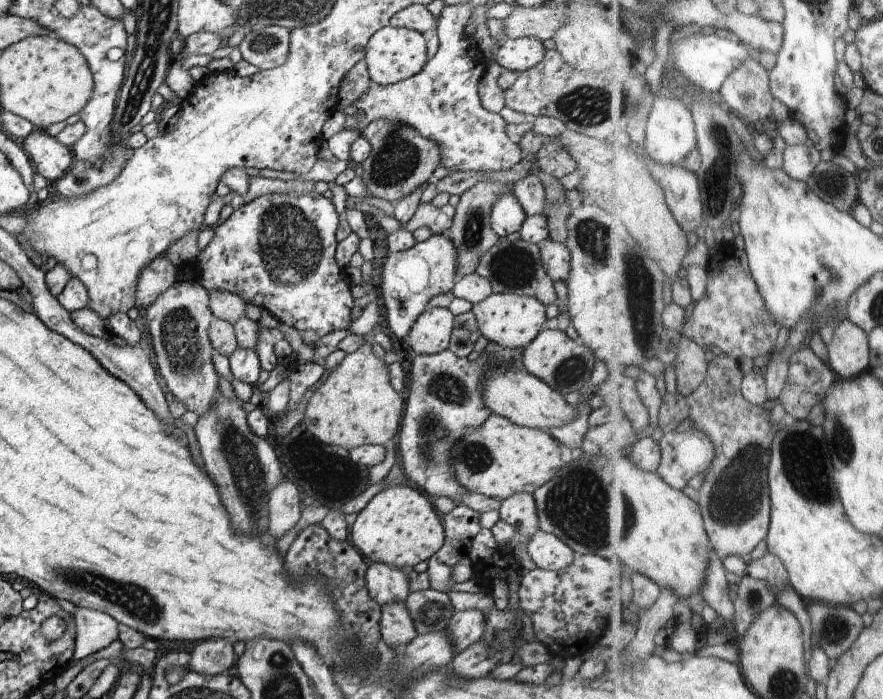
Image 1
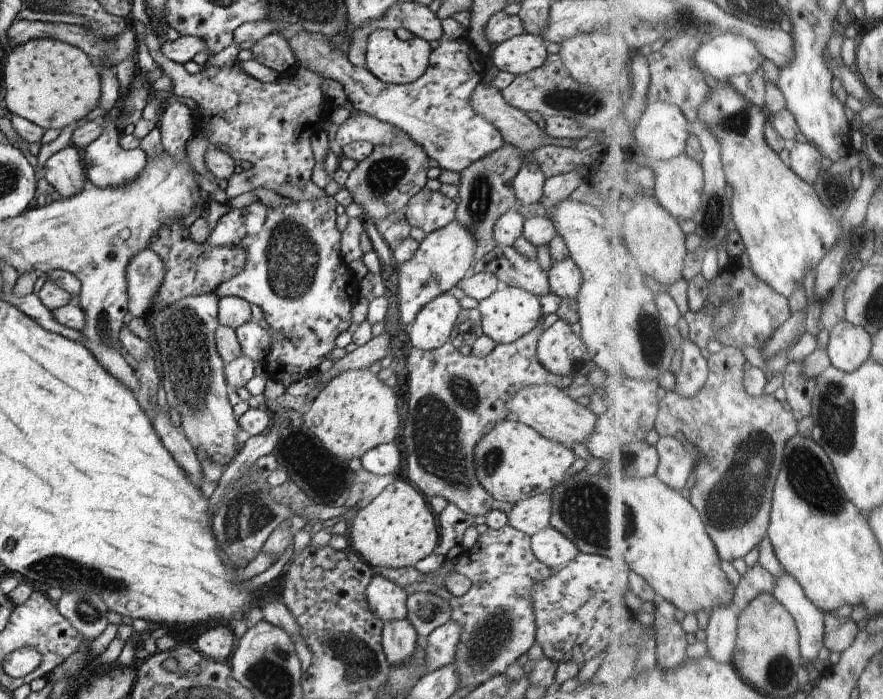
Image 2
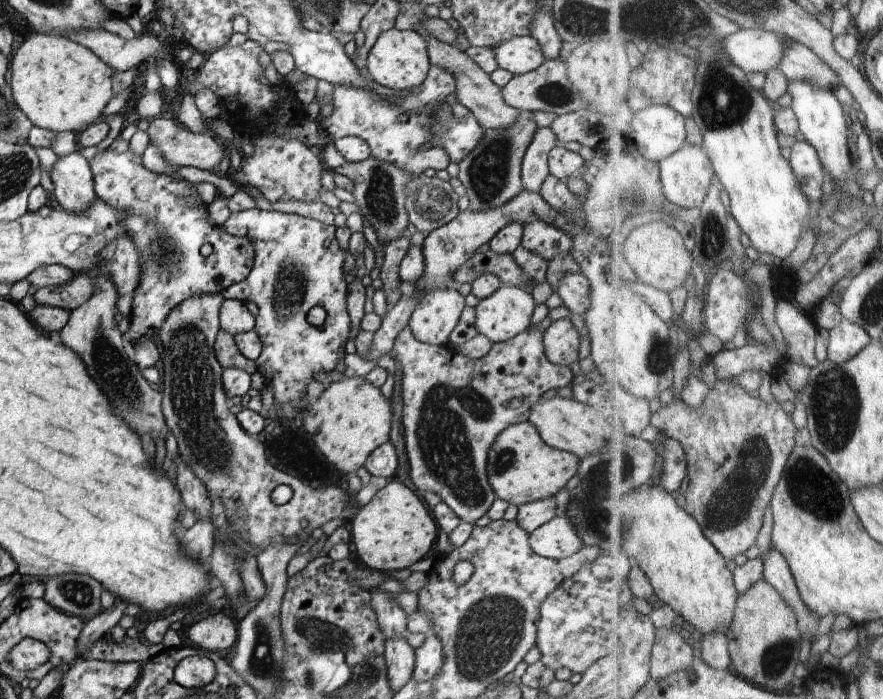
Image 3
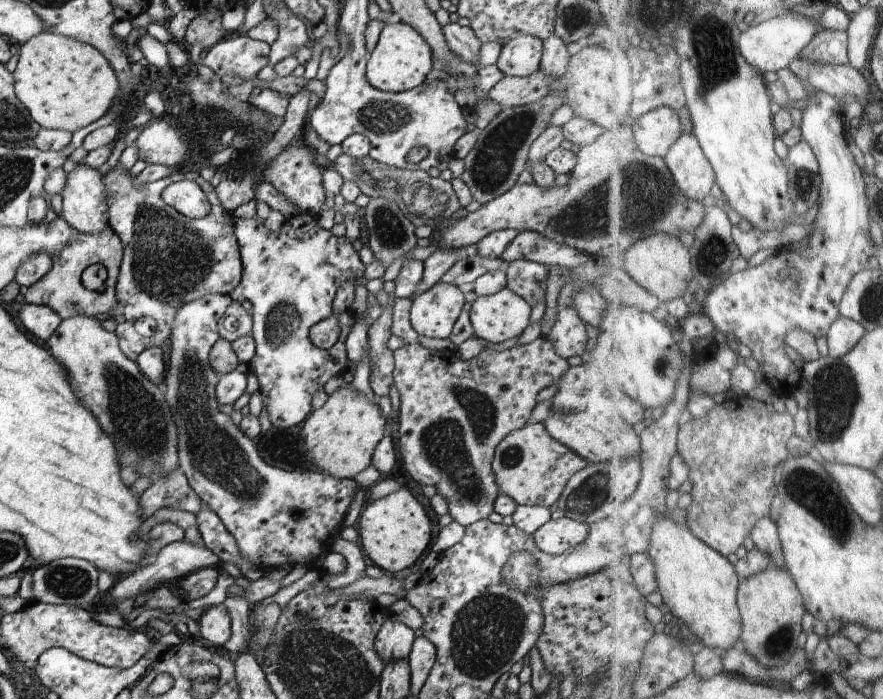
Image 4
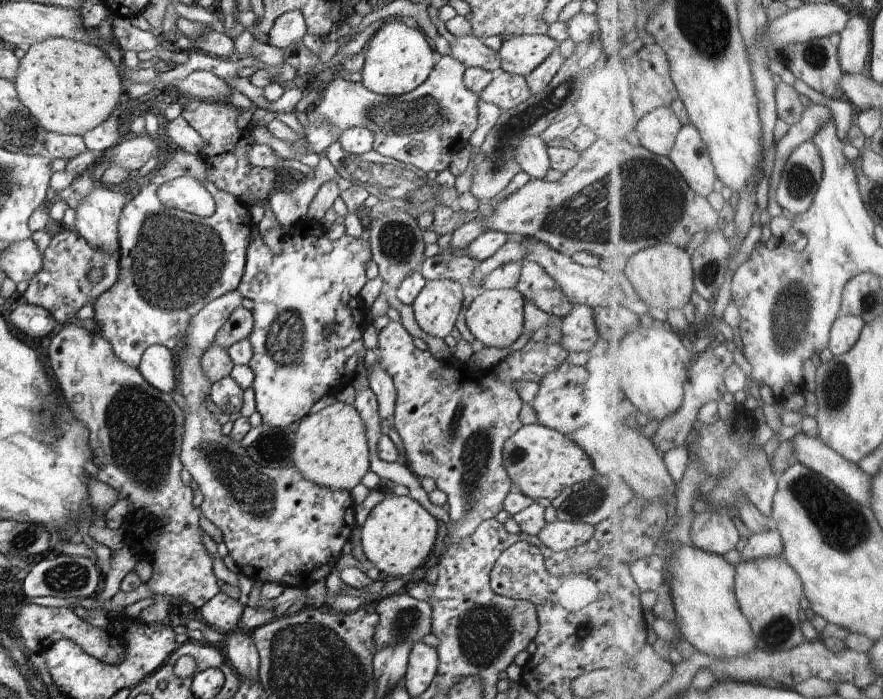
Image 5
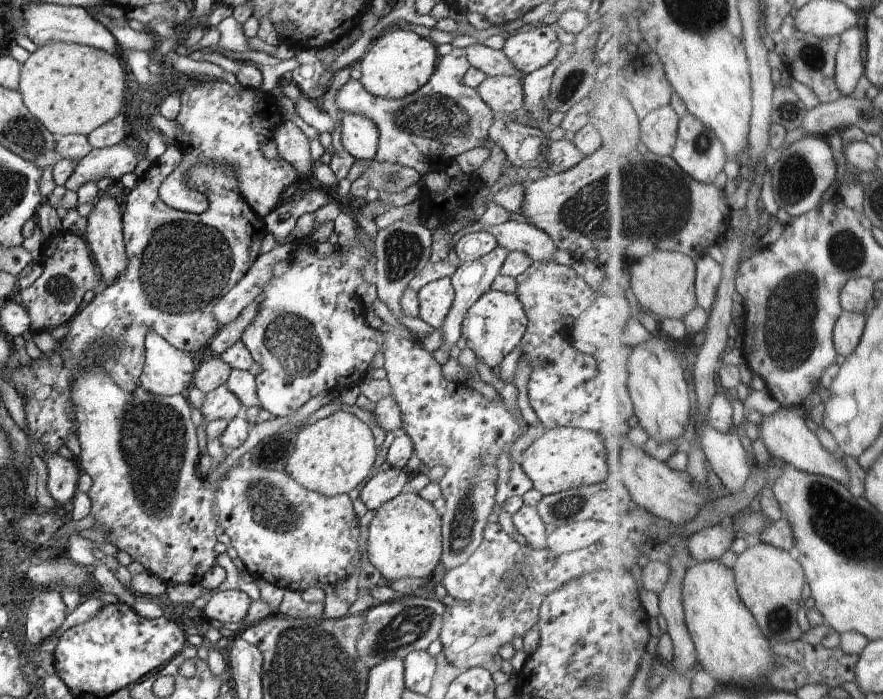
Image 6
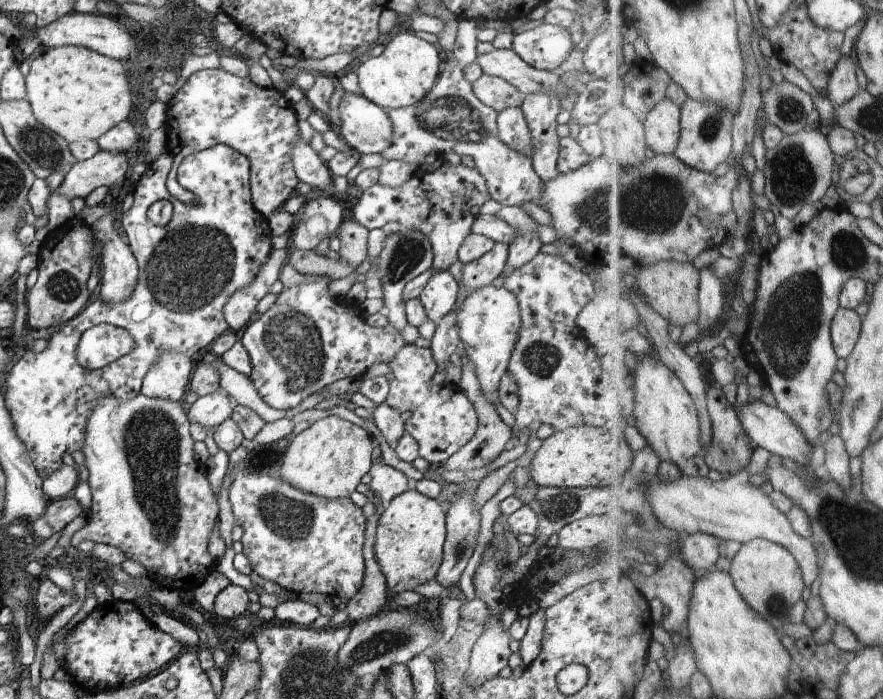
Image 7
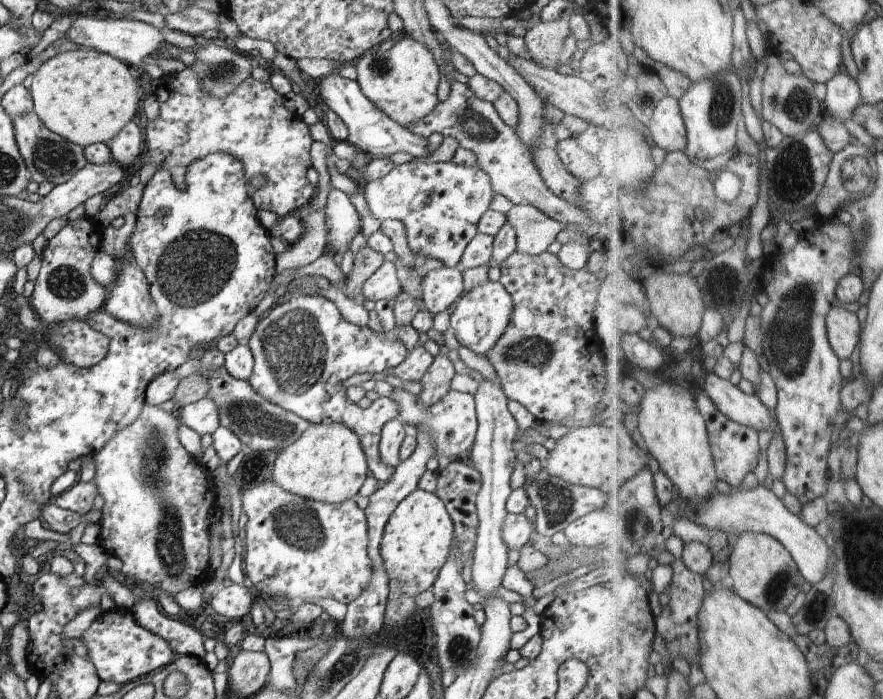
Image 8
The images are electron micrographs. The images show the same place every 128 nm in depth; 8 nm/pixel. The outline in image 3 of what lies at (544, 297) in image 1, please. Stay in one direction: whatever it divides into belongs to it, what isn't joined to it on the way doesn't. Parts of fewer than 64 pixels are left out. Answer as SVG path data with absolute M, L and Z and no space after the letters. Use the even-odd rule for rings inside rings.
M491 249L488 252L476 252L466 264L454 274L454 281L463 284L472 283L479 277L486 274L494 274L500 278L502 284L509 284L512 286L523 287L528 286L530 282L524 278L522 268L514 261L512 254L495 254Z

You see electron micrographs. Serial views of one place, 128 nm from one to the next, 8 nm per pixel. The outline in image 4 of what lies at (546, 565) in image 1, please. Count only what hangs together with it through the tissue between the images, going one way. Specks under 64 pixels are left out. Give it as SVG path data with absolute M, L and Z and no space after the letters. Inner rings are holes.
M568 517L550 519L534 535L540 550L551 555L559 555L579 545L589 533L589 525Z

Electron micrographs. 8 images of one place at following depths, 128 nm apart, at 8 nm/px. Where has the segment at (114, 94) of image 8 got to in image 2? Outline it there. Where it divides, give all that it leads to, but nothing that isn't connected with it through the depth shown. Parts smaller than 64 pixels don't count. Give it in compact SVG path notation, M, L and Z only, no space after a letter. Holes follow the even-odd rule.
M50 38L35 39L22 45L6 49L3 58L4 107L8 115L20 116L45 131L65 130L72 122L92 114L100 99L100 72L87 55L76 46Z

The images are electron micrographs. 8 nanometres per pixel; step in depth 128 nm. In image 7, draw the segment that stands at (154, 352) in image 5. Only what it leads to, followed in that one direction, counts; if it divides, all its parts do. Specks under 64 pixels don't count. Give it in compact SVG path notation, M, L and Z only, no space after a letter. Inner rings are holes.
M165 351L146 373L141 394L150 398L182 401L196 365L185 354Z

